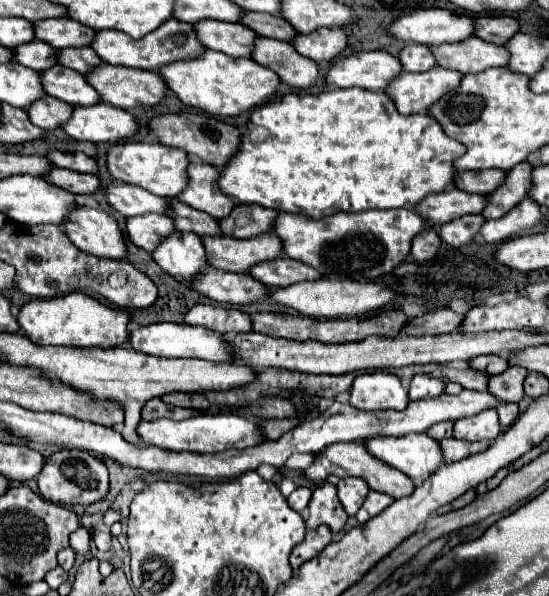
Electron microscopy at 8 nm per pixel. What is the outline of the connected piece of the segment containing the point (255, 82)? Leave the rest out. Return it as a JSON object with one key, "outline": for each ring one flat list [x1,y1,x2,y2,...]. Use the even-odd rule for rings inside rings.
{"outline":[[207,49,197,59,187,59,187,61,165,65,159,69,159,73,165,79,167,87,187,107,195,107,195,109,201,109,205,113,219,115,219,117,235,117,267,103,275,95,281,83,277,73,269,71,267,67,261,67,253,59,231,57,213,49]]}

